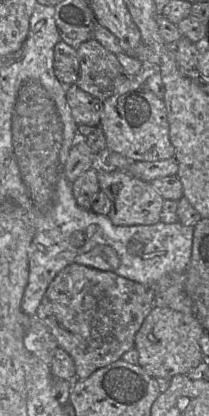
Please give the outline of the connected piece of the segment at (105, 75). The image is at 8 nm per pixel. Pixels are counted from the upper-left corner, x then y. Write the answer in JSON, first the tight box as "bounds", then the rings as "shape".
{"bounds":[75,39,127,101],"shape":[[[96,39],[77,47],[79,78],[75,83],[83,91],[105,101],[117,92],[127,75],[115,54],[105,49]]]}

